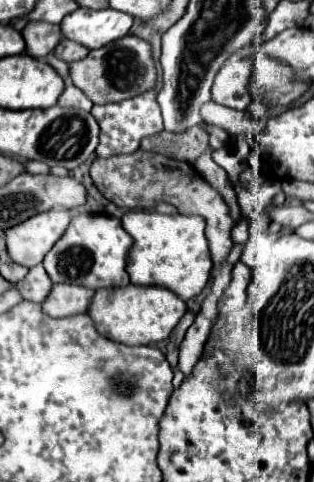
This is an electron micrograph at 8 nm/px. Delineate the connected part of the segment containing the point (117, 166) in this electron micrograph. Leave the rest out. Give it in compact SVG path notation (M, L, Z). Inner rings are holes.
M137 150L135 154L123 154L119 158L105 158L105 160L95 158L91 164L91 178L93 184L99 188L99 192L121 208L135 210L141 206L149 210L155 202L163 200L173 204L181 214L203 216L207 222L207 240L209 240L213 264L219 266L227 260L233 248L231 230L235 226L235 218L231 216L229 206L221 198L221 194L213 190L187 162L177 162L161 154Z

